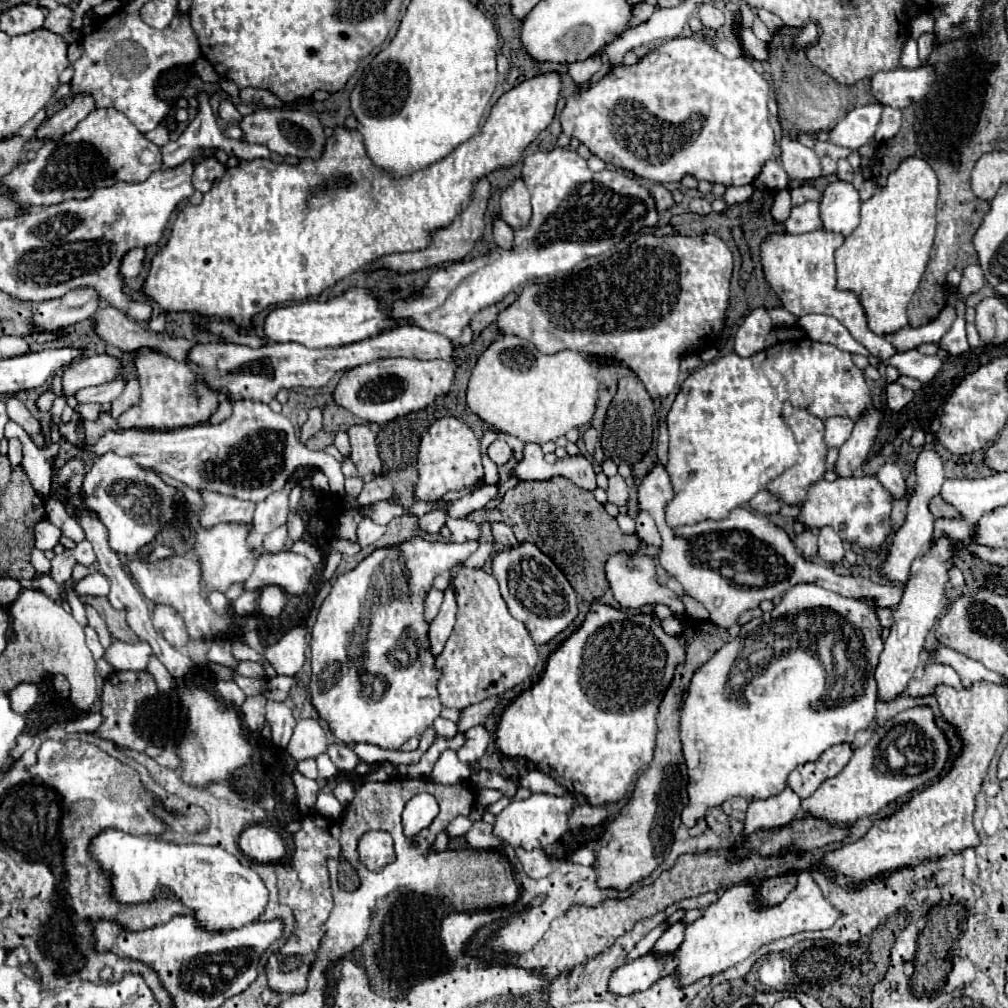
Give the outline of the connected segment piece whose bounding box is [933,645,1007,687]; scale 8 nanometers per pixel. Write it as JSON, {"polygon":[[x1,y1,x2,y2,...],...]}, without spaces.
{"polygon":[[941,645,933,655,935,655,937,663,951,665,959,673,959,677,963,681,963,687,971,687,977,681,989,681,989,683,997,683,997,685,1005,685,1007,683,1003,679,1003,675,987,669,983,663,979,663,975,659,969,659,967,655,959,653,959,651,953,651,949,647]]}

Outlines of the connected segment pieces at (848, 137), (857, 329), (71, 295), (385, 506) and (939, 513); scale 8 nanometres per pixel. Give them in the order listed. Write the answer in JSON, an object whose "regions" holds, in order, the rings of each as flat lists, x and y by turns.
{"regions":[[[865,105,849,111,835,129,829,131,829,143,847,147,847,149,859,149,861,145,869,143,873,139,873,133,881,121,883,105]],[[823,229,803,233,803,235,787,235,787,233,771,233,767,235,767,247,761,247,761,265,767,283,781,299,783,307,801,317,807,313,825,313,839,319,855,341,867,347,867,351,881,361,887,361,897,349,883,337,873,333,867,327,867,315,853,291,839,291,835,287,835,259,833,253,843,245,843,235,829,233]],[[87,287,75,289,59,299,37,303,31,315,31,323,37,329,57,331,61,327,71,327,93,317,97,307,99,307,99,297,95,289,87,289]],[[379,501,379,503,373,503,373,505,365,505,361,507,363,509,363,515,365,517,371,517,375,523,379,525,387,525,393,517,397,515,403,515,405,509,399,507,399,505,389,505,387,501]],[[937,495,937,497,933,497,931,499,931,513,937,517,937,519,941,519,941,517,947,517,947,519,959,519,959,513,951,507,951,505,947,505,947,503,943,503,943,499]]]}

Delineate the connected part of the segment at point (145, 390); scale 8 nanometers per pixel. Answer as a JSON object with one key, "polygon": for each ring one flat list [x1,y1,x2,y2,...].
{"polygon":[[141,347,139,351,135,351,135,365,141,383,141,403,119,417,121,427,159,431,191,427,201,421,207,421,211,413,217,409,217,393,211,391,205,383,197,385,197,375,187,363,175,361,173,357,163,355,155,349]]}

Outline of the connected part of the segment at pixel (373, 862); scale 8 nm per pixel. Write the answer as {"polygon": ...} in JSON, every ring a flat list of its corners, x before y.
{"polygon":[[367,831,359,839,359,859,369,871,381,871,395,861,393,839,387,831]]}

